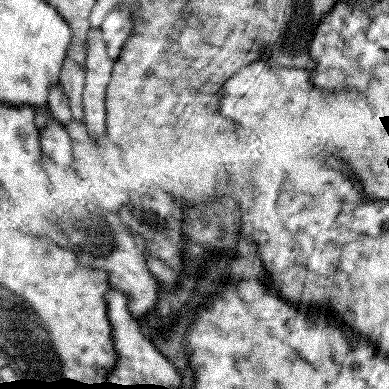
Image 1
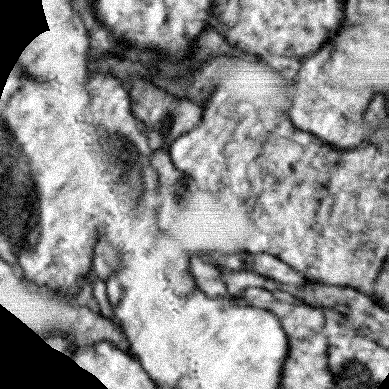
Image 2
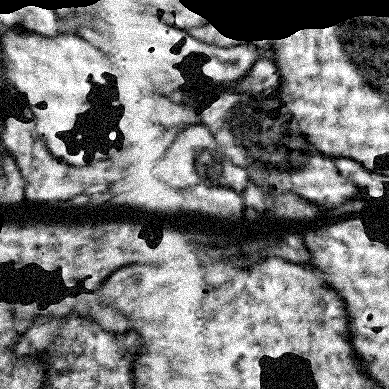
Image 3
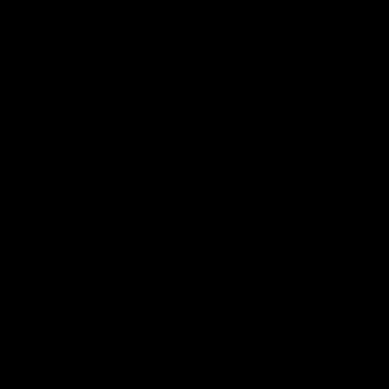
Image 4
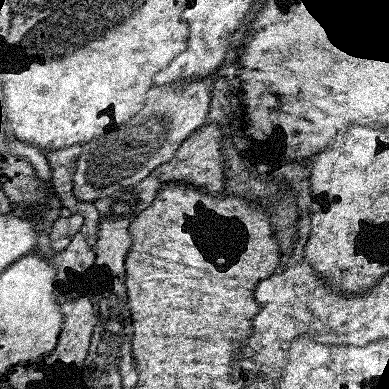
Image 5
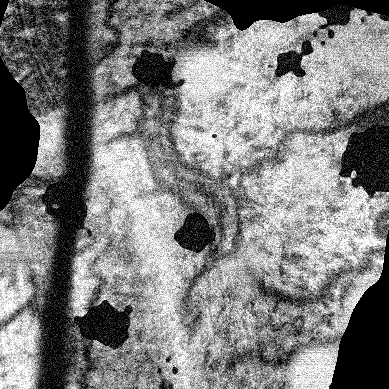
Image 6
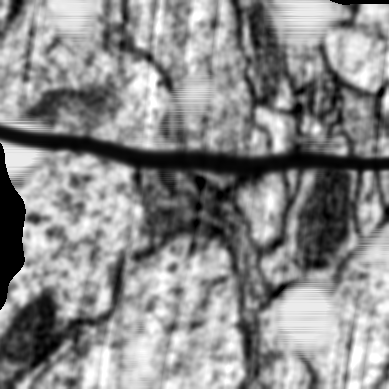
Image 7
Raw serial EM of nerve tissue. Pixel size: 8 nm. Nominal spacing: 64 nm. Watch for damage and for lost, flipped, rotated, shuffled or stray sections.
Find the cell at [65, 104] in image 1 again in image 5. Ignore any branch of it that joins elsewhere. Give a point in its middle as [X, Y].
[78, 255]

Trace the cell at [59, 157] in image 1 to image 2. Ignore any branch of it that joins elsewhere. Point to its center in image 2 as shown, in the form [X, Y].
[165, 255]

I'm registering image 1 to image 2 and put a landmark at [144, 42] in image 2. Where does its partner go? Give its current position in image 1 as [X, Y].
[197, 303]

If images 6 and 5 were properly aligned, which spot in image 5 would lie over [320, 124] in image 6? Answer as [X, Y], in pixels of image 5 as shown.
[381, 123]

